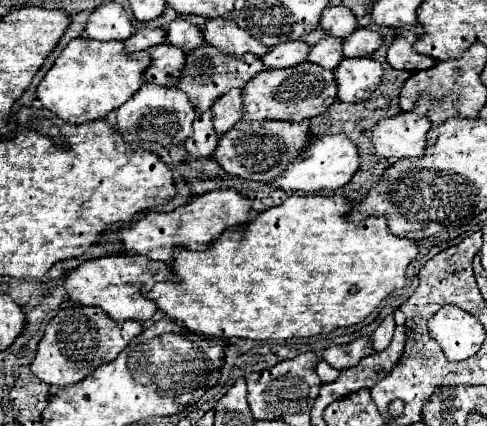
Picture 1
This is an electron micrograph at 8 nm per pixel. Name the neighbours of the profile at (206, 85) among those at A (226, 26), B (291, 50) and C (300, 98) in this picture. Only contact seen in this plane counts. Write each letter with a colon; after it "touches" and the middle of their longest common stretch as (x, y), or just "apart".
A: touches (231, 54)
B: touches (262, 62)
C: touches (252, 77)

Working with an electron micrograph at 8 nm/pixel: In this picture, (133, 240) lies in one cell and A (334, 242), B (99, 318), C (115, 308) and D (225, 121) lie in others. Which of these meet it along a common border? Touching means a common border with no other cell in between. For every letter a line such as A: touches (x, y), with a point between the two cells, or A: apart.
A: touches (207, 247)
B: apart
C: touches (147, 257)
D: apart

